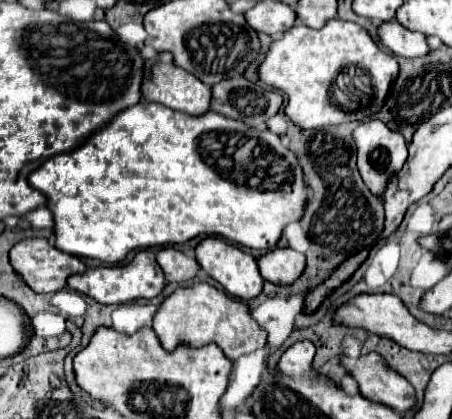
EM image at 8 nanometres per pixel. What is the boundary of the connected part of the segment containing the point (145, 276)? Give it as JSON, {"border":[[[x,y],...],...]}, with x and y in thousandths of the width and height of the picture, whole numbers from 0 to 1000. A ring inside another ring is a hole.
{"border":[[[314,597],[296,611],[296,621],[283,635],[217,635],[195,640],[186,654],[164,654],[150,663],[150,683],[159,692],[173,692],[199,711],[208,711],[217,726],[270,726],[301,711],[345,711],[358,702],[367,683],[363,649],[354,630],[345,625],[341,597]]]}

